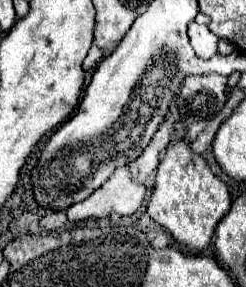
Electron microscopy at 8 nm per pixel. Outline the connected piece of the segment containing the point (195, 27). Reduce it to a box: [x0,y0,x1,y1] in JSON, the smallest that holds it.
[188,21,220,59]

